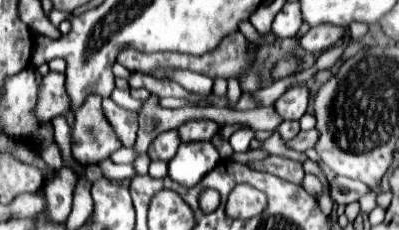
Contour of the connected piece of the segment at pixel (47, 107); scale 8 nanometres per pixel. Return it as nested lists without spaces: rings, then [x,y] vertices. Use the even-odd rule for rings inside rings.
[[[49,72],[43,78],[43,84],[39,88],[39,100],[37,100],[35,114],[37,114],[39,122],[51,120],[53,116],[65,116],[69,128],[73,130],[75,114],[73,114],[71,100],[65,90],[65,78],[59,78],[57,72]]]

